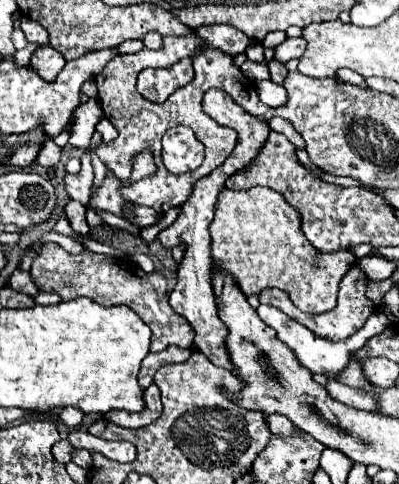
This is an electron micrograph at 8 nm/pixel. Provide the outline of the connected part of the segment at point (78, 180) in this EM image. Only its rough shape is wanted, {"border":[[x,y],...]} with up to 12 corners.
{"border":[[89,153],[81,157],[81,171],[63,177],[67,195],[87,205],[91,189]]}

